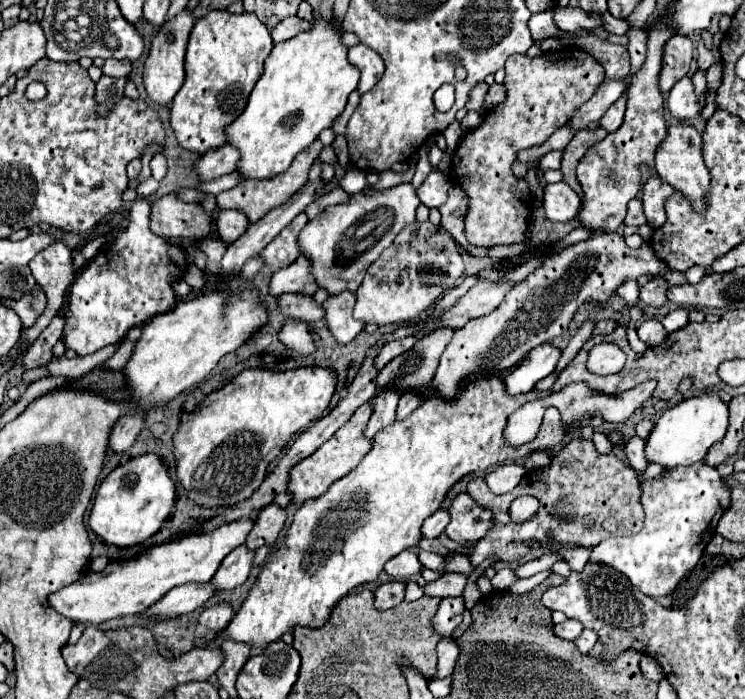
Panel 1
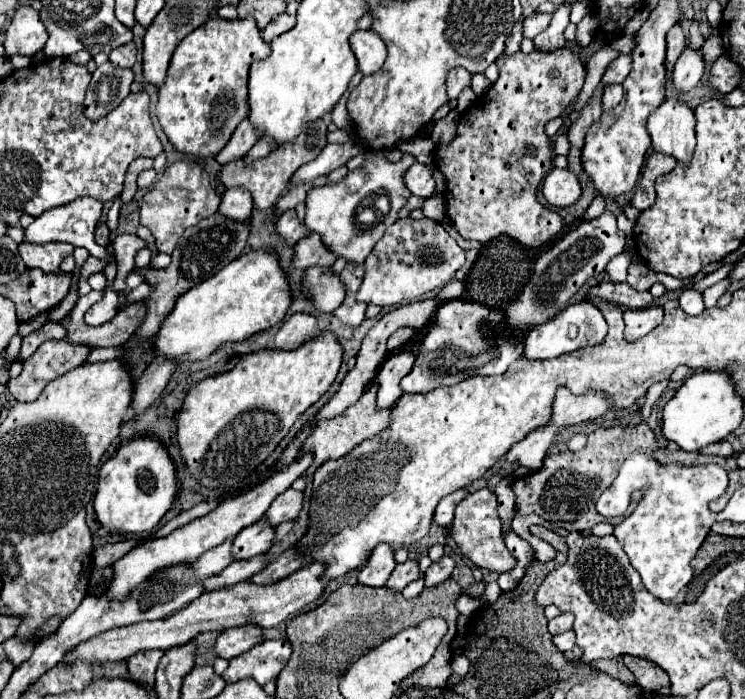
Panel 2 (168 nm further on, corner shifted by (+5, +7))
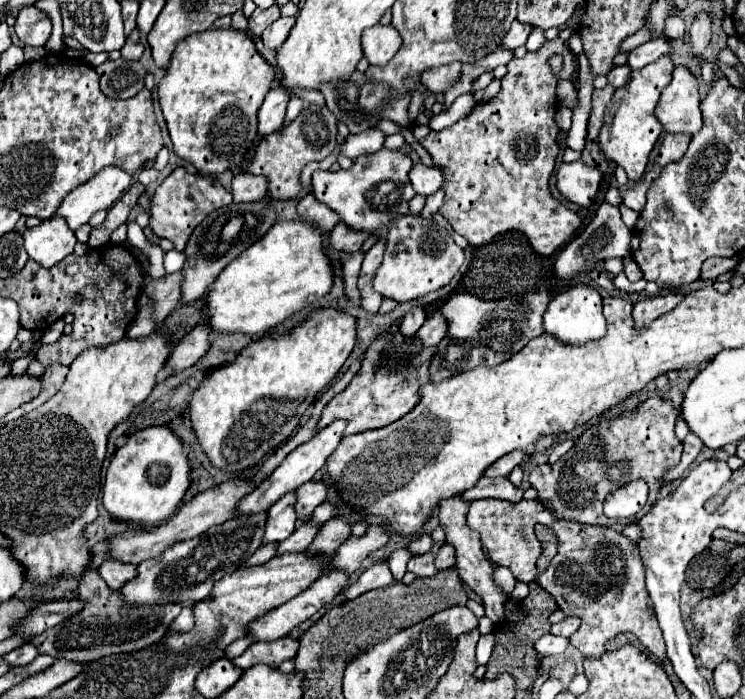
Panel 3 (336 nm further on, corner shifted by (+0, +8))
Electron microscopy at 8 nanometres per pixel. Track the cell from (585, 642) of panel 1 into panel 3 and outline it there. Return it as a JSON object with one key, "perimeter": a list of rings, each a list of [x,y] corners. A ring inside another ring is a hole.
{"perimeter":[[[548,633],[548,635],[540,637],[540,641],[536,641],[536,651],[542,657],[546,657],[546,655],[560,655],[560,653],[566,651],[568,643],[570,643],[568,637],[556,637],[556,635]]]}

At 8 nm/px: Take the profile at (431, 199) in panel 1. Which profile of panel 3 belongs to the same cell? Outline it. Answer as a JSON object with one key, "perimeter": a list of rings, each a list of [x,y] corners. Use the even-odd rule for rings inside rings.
{"perimeter":[[[418,163],[410,171],[410,183],[412,183],[414,191],[424,197],[436,193],[442,187],[442,181],[444,181],[444,177],[442,177],[440,169],[436,169],[436,167],[426,167],[426,165]]]}

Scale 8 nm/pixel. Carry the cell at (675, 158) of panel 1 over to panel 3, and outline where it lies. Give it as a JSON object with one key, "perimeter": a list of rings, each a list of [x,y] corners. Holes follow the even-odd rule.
{"perimeter":[[[674,67],[674,79],[662,91],[654,115],[666,133],[696,135],[702,129],[698,79],[686,67]]]}

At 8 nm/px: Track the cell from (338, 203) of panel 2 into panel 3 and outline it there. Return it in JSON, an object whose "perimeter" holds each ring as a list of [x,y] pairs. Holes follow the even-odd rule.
{"perimeter":[[[380,149],[376,153],[358,157],[356,163],[346,171],[316,171],[312,175],[312,193],[320,203],[328,205],[340,217],[340,223],[356,231],[378,235],[392,219],[398,217],[400,197],[404,197],[404,193],[410,189],[410,169],[412,159],[406,151]]]}

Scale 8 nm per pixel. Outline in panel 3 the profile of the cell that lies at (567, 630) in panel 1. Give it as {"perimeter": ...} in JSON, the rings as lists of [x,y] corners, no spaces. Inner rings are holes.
{"perimeter":[[[566,617],[564,621],[552,625],[550,633],[552,633],[552,635],[564,635],[564,637],[570,637],[578,627],[580,627],[580,619],[578,619],[578,617]]]}

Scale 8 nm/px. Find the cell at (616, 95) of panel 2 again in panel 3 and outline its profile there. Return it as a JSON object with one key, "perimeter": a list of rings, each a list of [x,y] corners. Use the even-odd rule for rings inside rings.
{"perimeter":[[[622,65],[622,67],[614,67],[610,73],[608,73],[608,83],[614,87],[614,89],[620,89],[626,85],[628,81],[628,75],[630,75],[630,69],[628,65]]]}

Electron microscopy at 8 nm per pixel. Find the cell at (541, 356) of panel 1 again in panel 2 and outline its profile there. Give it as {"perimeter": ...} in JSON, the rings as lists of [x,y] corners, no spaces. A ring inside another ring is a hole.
{"perimeter":[[[587,300],[569,304],[565,310],[555,314],[549,322],[533,326],[527,336],[525,336],[525,356],[529,360],[545,360],[545,358],[555,358],[561,354],[569,354],[587,346],[597,346],[605,340],[607,336],[607,322],[603,314]]]}

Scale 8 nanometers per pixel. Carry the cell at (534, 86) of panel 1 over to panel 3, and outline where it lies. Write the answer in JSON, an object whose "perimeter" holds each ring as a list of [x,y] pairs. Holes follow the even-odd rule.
{"perimeter":[[[560,37],[546,41],[538,51],[528,51],[524,57],[512,59],[508,63],[508,73],[502,79],[502,89],[494,99],[478,103],[464,119],[456,121],[452,127],[446,127],[442,131],[432,131],[426,139],[422,139],[422,145],[432,155],[436,165],[444,169],[446,201],[440,207],[440,215],[446,217],[452,229],[458,235],[462,235],[470,245],[482,247],[500,233],[520,231],[528,237],[534,251],[538,251],[544,257],[550,257],[580,227],[578,213],[566,209],[560,201],[556,201],[550,195],[548,189],[548,179],[554,171],[556,157],[560,153],[560,145],[556,139],[560,129],[554,121],[558,109],[556,83],[560,77],[574,81],[576,71],[578,71],[578,61],[574,53],[568,49],[568,45]],[[554,53],[564,57],[564,69],[558,77],[552,75],[546,63],[548,57]]]}

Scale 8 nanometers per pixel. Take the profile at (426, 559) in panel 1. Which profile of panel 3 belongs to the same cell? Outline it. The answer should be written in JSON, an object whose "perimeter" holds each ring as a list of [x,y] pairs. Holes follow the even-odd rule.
{"perimeter":[[[406,547],[392,551],[392,555],[388,557],[388,565],[390,565],[396,581],[402,581],[404,573],[406,573],[406,563],[408,563],[408,559],[410,559],[410,553],[406,551]]]}

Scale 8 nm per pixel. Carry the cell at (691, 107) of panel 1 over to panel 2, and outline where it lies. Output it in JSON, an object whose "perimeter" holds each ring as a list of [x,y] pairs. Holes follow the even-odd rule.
{"perimeter":[[[687,46],[673,68],[673,84],[681,94],[685,94],[699,84],[703,72],[705,72],[705,60],[701,48]]]}

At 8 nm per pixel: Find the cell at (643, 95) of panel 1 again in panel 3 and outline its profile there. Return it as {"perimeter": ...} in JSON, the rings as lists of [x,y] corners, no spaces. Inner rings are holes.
{"perimeter":[[[660,57],[658,61],[632,71],[630,79],[626,83],[624,89],[618,89],[618,105],[612,113],[612,125],[603,124],[599,134],[600,151],[604,153],[604,157],[612,163],[616,163],[618,167],[622,167],[628,175],[628,179],[634,183],[636,179],[642,177],[646,163],[648,163],[648,155],[656,143],[656,139],[662,133],[662,125],[660,121],[654,117],[654,107],[662,95],[662,89],[670,83],[672,79],[672,59],[670,57]]]}

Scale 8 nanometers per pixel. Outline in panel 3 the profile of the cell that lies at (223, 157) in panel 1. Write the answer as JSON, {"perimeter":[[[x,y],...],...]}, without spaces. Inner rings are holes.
{"perimeter":[[[272,87],[258,111],[258,135],[268,137],[282,127],[290,95],[282,87]]]}

